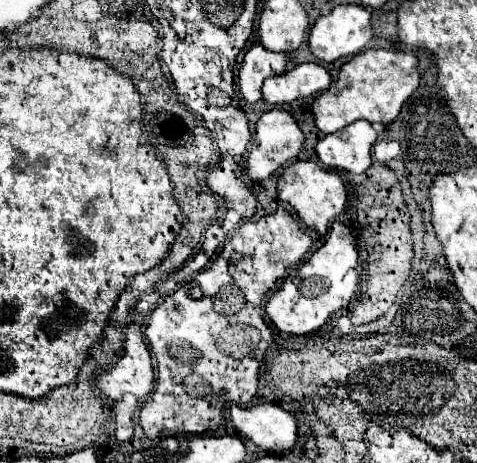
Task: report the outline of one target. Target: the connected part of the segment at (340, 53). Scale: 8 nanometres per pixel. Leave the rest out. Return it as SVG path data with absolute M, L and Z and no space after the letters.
M340 4L332 8L330 14L320 16L308 34L308 46L310 52L322 60L322 62L334 62L338 58L354 56L358 54L372 38L372 26L370 26L370 12L358 4Z

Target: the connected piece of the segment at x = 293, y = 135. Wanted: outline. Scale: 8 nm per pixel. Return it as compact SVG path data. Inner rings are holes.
M272 108L272 110L264 112L260 116L260 120L256 122L256 136L254 136L254 144L250 148L248 160L244 164L244 174L252 182L262 182L262 180L270 178L276 170L280 170L280 166L284 166L286 162L290 162L298 156L302 142L304 142L304 134L286 110Z

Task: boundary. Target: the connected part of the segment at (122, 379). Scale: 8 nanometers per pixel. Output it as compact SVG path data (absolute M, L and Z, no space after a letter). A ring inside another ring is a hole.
M132 324L130 330L126 330L122 356L96 376L96 386L112 401L122 394L134 394L140 399L148 397L154 386L154 372L140 324Z

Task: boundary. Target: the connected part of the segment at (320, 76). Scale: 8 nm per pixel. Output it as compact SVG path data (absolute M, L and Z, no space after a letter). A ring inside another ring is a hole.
M308 62L308 64L296 66L290 72L270 76L268 80L264 80L262 98L272 106L290 104L298 98L314 96L328 90L330 82L332 82L330 74L324 66Z

